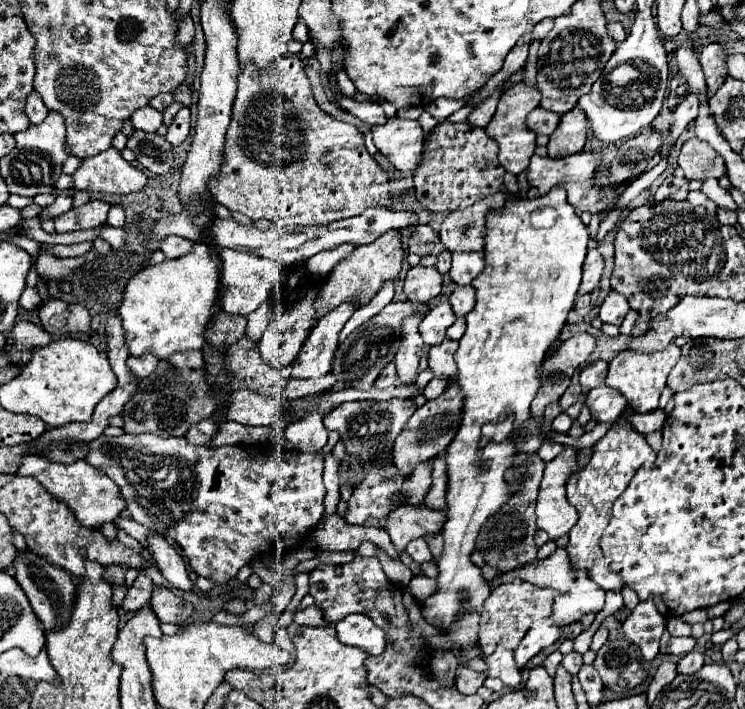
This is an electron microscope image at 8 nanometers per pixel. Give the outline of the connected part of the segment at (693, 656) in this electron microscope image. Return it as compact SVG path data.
M691 652L679 658L677 662L677 674L695 674L703 666L703 654L701 652Z

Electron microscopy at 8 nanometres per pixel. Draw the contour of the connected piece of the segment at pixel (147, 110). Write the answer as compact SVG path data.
M143 106L133 112L131 122L133 122L133 128L145 130L145 132L157 132L157 128L163 124L163 114L151 106Z

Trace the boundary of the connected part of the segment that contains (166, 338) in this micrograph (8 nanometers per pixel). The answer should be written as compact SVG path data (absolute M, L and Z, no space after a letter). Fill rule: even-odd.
M199 242L191 254L179 260L163 260L157 266L139 270L125 286L123 302L119 306L119 318L125 330L125 344L129 348L131 356L143 356L151 352L159 360L167 360L175 352L187 352L187 350L201 350L205 344L203 332L209 322L211 308L215 304L215 298L219 294L219 258L213 256L213 250L205 248L203 242Z

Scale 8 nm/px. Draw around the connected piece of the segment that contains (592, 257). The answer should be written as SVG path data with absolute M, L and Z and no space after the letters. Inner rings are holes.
M589 250L585 264L583 264L583 282L579 288L579 294L587 294L593 292L599 284L601 278L601 270L603 270L603 258L597 250Z

